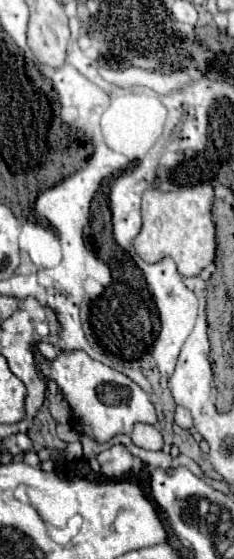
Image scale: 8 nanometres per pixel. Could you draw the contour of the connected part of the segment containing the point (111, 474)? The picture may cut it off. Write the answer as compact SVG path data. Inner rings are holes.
M115 443L109 449L101 451L97 455L97 461L101 465L101 473L107 479L121 479L131 471L135 457L123 443Z

